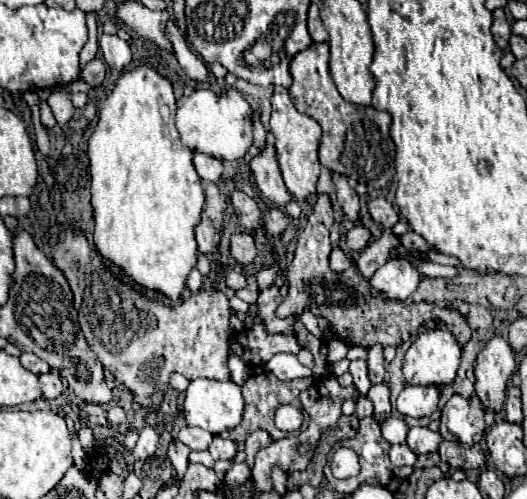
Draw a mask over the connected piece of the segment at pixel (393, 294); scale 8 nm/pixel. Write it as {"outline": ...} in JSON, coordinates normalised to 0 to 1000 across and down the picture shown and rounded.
{"outline":[[[746,517],[731,533],[723,533],[700,565],[712,573],[712,581],[727,581],[734,597],[776,601],[799,561],[803,549],[791,541],[780,517]]]}

